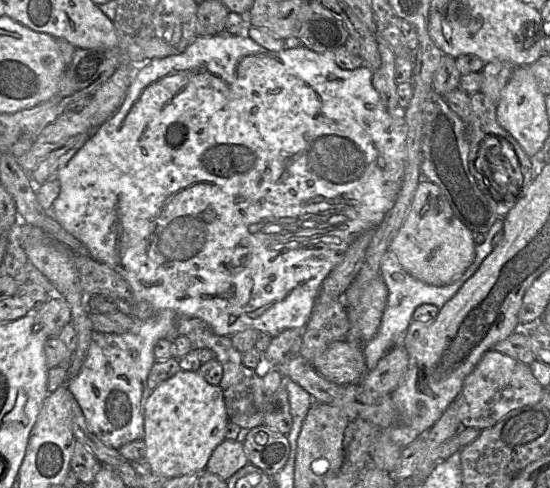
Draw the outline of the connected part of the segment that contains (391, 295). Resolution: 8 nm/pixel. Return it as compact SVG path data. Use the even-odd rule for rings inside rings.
M486 240L483 243L475 245L475 259L464 274L455 282L445 286L433 286L423 283L409 273L407 273L397 256L388 250L380 262L380 275L388 288L388 298L386 307L382 316L381 326L377 335L363 344L363 352L366 360L367 370L370 371L396 344L401 343L401 338L408 330L412 315L415 309L422 304L434 304L441 309L446 302L455 296L464 283L472 277L481 266L482 262L493 252L492 240Z

